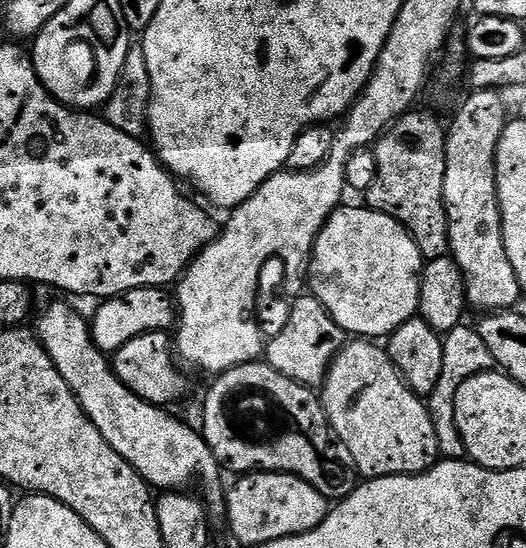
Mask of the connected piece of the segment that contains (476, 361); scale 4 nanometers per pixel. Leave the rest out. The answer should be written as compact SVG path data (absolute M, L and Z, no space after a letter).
M462 322L454 326L443 336L443 366L439 374L439 382L435 382L435 390L427 397L429 417L435 426L437 435L437 451L444 459L459 460L465 456L465 443L455 426L455 394L467 378L478 376L480 372L488 372L494 367L491 350L487 350L487 342L477 333L476 327Z

